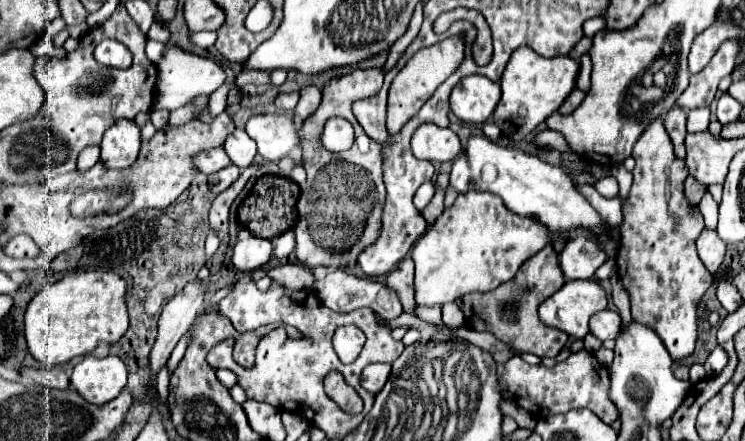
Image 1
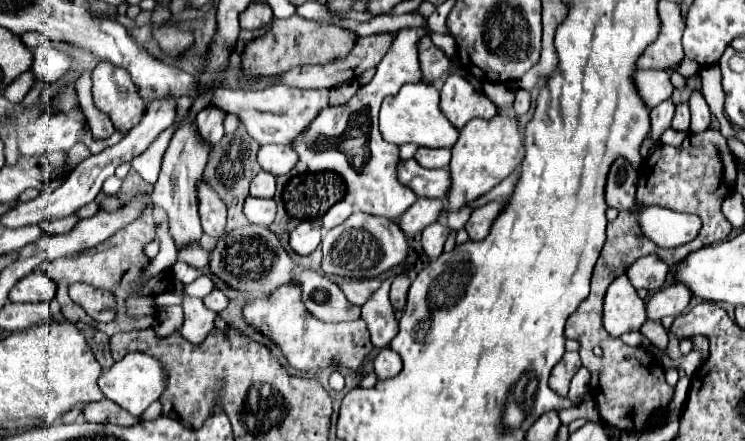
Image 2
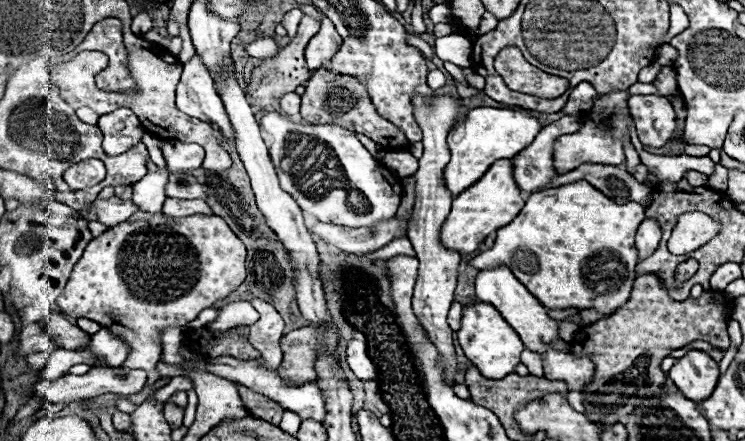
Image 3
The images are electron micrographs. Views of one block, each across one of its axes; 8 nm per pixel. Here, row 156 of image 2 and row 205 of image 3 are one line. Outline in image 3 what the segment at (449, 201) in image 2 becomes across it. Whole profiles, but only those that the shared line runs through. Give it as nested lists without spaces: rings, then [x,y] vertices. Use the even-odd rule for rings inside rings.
[[[498,160],[476,184],[452,200],[452,210],[442,228],[442,244],[448,246],[448,250],[458,250],[458,254],[470,254],[480,248],[490,232],[496,232],[500,226],[506,226],[516,218],[522,206],[524,200],[512,178],[510,160]]]

